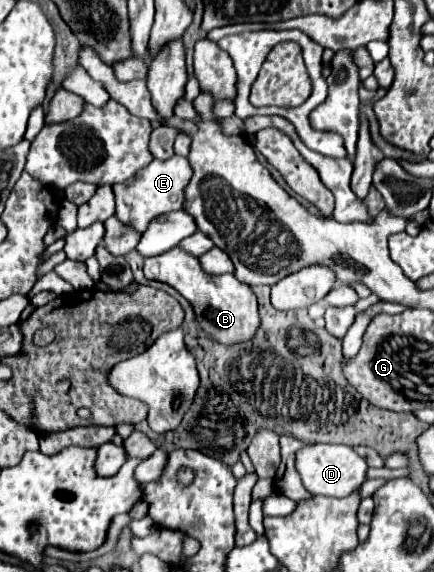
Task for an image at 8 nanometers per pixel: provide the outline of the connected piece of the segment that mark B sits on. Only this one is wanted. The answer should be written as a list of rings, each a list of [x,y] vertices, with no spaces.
[[[172,248],[170,252],[166,252],[162,256],[146,258],[144,274],[150,280],[160,280],[160,282],[176,288],[192,304],[200,328],[210,338],[214,338],[214,342],[220,342],[222,346],[236,346],[236,344],[250,342],[260,328],[258,300],[256,300],[256,294],[252,292],[252,288],[238,282],[234,278],[234,274],[210,276],[210,274],[202,272],[202,268],[198,266],[198,258],[180,248]]]

